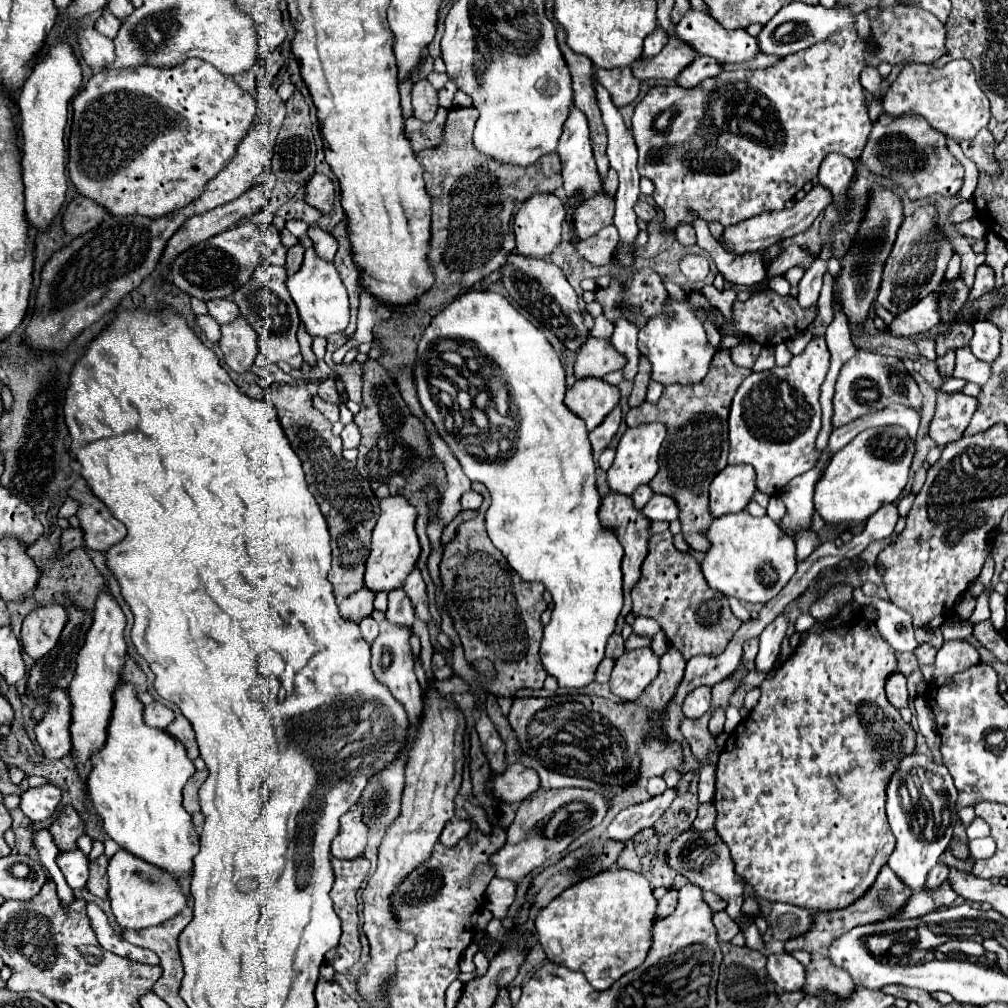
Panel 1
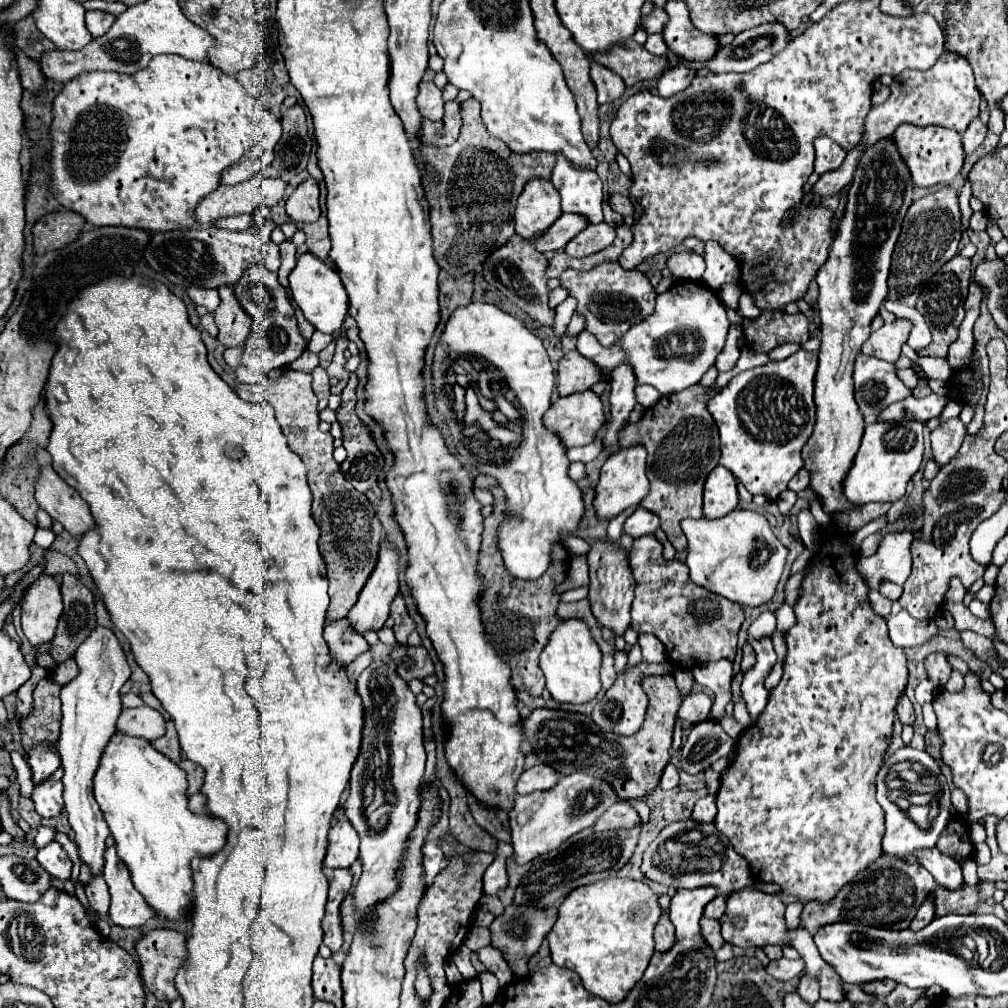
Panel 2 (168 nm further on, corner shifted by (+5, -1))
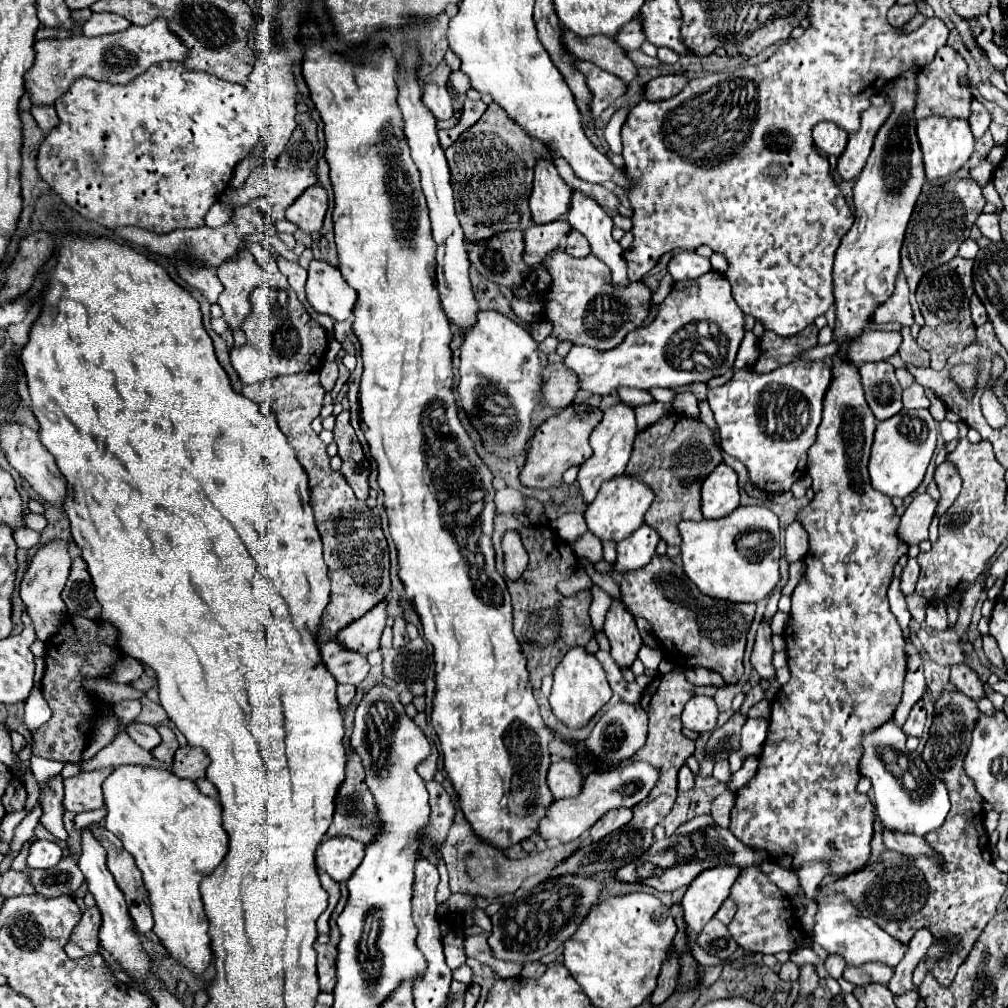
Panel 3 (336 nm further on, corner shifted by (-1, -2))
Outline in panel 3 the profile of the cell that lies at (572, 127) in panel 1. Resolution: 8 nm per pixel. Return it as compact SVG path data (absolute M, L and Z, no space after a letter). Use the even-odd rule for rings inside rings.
M581 190L571 194L571 210L567 214L569 224L587 236L593 254L611 268L615 284L627 284L627 266L623 260L623 248L611 236L611 216L599 202Z

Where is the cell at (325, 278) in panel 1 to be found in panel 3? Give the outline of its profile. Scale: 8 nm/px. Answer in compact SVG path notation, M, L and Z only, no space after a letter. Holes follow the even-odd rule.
M311 260L305 294L309 304L319 312L331 316L335 322L351 320L357 304L357 292L343 280L341 272L319 260Z

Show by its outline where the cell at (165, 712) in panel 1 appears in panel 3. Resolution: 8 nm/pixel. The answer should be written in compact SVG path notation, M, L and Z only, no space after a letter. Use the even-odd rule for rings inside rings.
M137 722L137 724L131 724L127 728L127 732L145 750L153 750L161 742L161 736L159 736L159 732L157 732L157 728L153 724Z

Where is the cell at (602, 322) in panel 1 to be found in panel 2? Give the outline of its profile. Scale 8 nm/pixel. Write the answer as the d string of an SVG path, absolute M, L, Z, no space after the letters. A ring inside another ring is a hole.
M677 279L675 283L677 285L657 297L655 311L633 325L613 347L601 347L589 331L579 333L575 349L599 367L601 379L611 381L611 371L625 363L633 369L637 383L653 385L661 395L671 395L699 383L699 379L715 365L731 327L727 311L717 293L703 281Z

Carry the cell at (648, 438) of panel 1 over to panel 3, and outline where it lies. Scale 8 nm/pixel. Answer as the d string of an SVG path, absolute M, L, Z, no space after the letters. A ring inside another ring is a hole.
M637 474L613 476L611 480L601 484L597 498L589 504L589 508L585 512L587 526L599 540L619 542L619 540L627 538L635 528L639 528L639 524L643 524L643 516L645 516L647 508L651 506L653 498L655 498L653 490L641 480L641 476L637 476Z

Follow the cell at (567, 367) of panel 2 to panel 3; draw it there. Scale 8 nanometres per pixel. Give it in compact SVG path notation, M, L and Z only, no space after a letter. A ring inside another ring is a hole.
M563 362L549 364L543 372L543 406L563 410L575 400L579 388L579 378Z

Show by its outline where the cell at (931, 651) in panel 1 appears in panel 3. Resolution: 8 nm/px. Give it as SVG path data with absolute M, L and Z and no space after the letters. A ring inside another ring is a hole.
M955 664L955 666L951 666L951 684L959 692L971 696L973 700L977 700L979 696L983 696L981 680L979 680L979 676L967 664Z

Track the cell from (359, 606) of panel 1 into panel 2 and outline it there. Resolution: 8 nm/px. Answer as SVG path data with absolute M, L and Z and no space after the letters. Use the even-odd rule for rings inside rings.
M347 619L327 623L325 629L323 629L323 639L325 639L327 647L329 647L331 659L339 667L347 667L361 653L365 653L369 649L369 643L351 629Z

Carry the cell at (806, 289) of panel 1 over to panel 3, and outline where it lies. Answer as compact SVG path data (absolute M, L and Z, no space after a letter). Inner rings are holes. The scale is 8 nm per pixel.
M793 360L783 368L777 368L767 374L761 374L755 368L735 370L733 378L727 384L709 390L709 406L719 426L721 448L729 456L737 458L747 466L749 478L759 490L767 494L787 492L791 490L793 482L805 474L807 448L815 442L817 426L821 422L821 402L829 382L831 382L831 368L825 362Z

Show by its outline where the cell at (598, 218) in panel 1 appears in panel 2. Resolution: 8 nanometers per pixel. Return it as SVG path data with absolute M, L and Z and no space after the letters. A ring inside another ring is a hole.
M563 213L557 219L557 223L553 223L553 227L549 227L549 231L545 231L545 235L537 235L535 249L541 251L541 253L563 249L585 227L587 227L585 217L573 215L573 213Z

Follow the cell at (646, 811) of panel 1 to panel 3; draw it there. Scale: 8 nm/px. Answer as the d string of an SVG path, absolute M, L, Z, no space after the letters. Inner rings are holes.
M615 808L609 810L605 816L601 816L593 826L591 826L591 838L599 840L603 836L607 836L609 832L625 826L629 820L633 818L633 812L629 808Z

